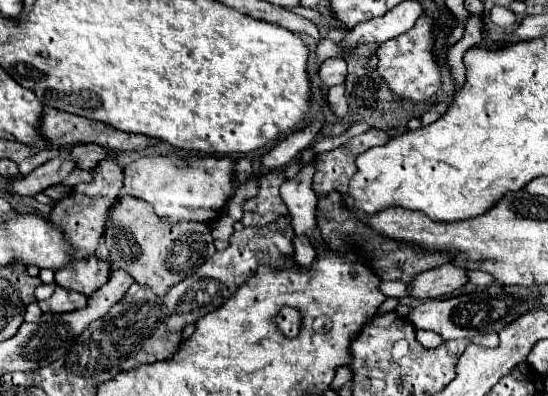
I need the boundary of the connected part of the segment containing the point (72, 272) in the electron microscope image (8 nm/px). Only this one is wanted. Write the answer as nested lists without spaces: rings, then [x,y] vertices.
[[[92,256],[80,262],[70,262],[62,270],[58,270],[56,284],[90,296],[102,284],[108,282],[108,276],[110,276],[110,264],[106,260],[100,260],[98,256]]]

